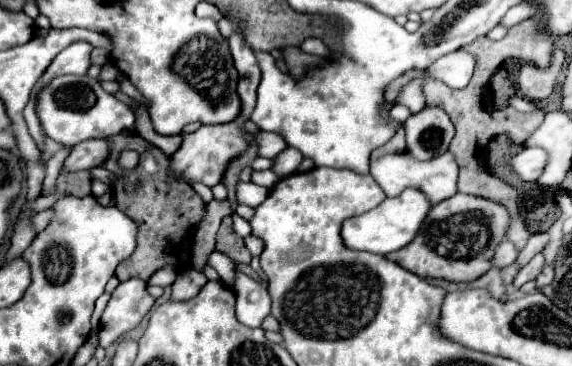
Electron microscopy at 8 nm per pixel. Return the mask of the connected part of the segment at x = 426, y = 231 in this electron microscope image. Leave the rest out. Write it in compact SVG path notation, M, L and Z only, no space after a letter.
M457 193L433 205L427 217L423 219L423 225L419 227L415 239L403 249L389 253L387 259L399 263L401 267L419 277L471 283L491 269L493 251L503 241L507 225L509 225L509 213L507 209L503 209L503 205L497 205L481 197Z

